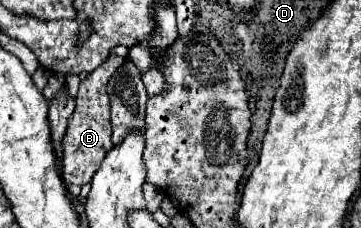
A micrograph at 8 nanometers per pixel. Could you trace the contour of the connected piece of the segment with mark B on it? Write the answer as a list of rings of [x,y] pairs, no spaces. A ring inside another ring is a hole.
[[[111,55],[103,65],[99,65],[85,81],[79,85],[79,95],[75,99],[75,113],[69,119],[65,137],[63,137],[63,181],[67,183],[89,183],[93,173],[99,169],[103,155],[113,147],[111,143],[111,121],[109,121],[109,97],[107,97],[107,81],[109,75],[123,63],[121,57]]]

